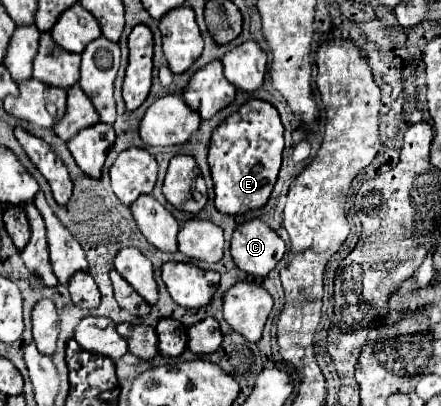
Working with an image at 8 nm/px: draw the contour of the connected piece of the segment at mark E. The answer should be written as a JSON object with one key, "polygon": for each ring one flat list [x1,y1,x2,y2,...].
{"polygon":[[249,99,231,113,211,135,209,167,215,183,215,207,227,215,259,209,267,203,283,153,283,123,277,109,261,99]]}

